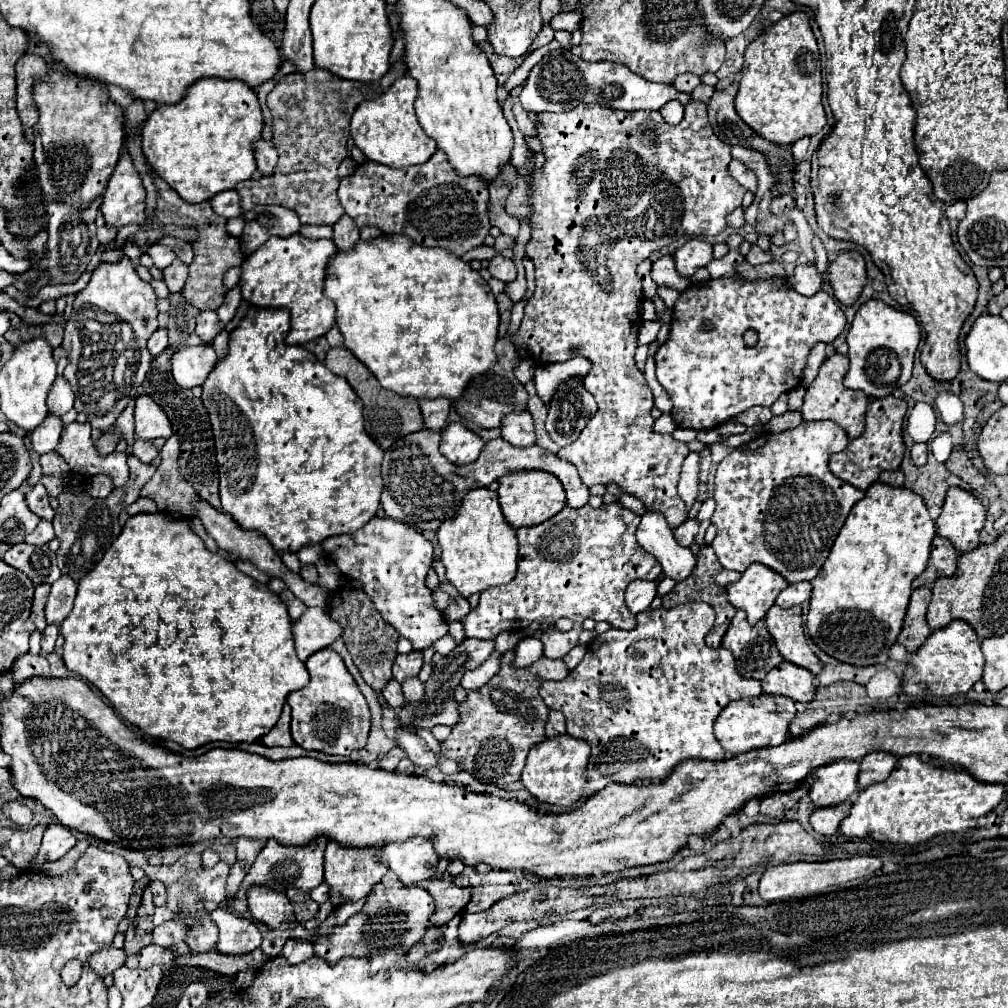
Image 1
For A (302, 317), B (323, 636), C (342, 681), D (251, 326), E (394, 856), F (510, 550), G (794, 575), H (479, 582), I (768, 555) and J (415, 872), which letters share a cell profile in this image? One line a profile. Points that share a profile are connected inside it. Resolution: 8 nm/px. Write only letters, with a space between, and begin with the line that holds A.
A
B
C
D
E J
F H
G I

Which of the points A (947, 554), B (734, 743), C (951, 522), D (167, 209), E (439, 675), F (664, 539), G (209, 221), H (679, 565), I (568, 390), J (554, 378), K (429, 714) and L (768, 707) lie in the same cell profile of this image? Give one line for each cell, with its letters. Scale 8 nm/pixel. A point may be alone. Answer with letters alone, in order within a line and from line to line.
A
B L
C
D G
E K
F H
I
J

